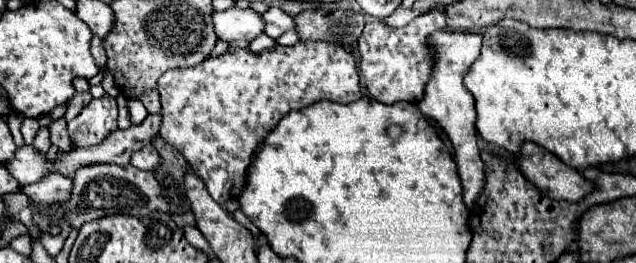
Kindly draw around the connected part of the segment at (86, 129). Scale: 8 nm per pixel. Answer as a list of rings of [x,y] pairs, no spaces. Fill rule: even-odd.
[[[111,95],[91,99],[89,105],[69,121],[69,137],[75,147],[91,147],[101,143],[117,129],[117,101]]]

